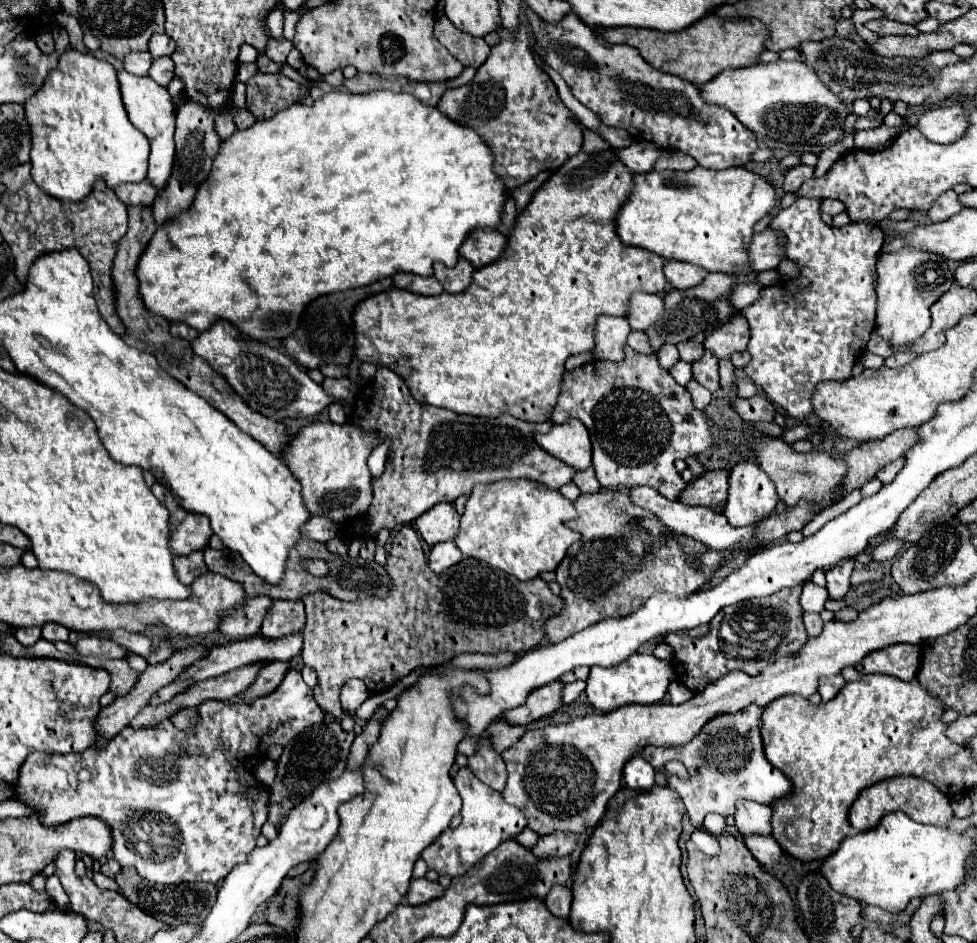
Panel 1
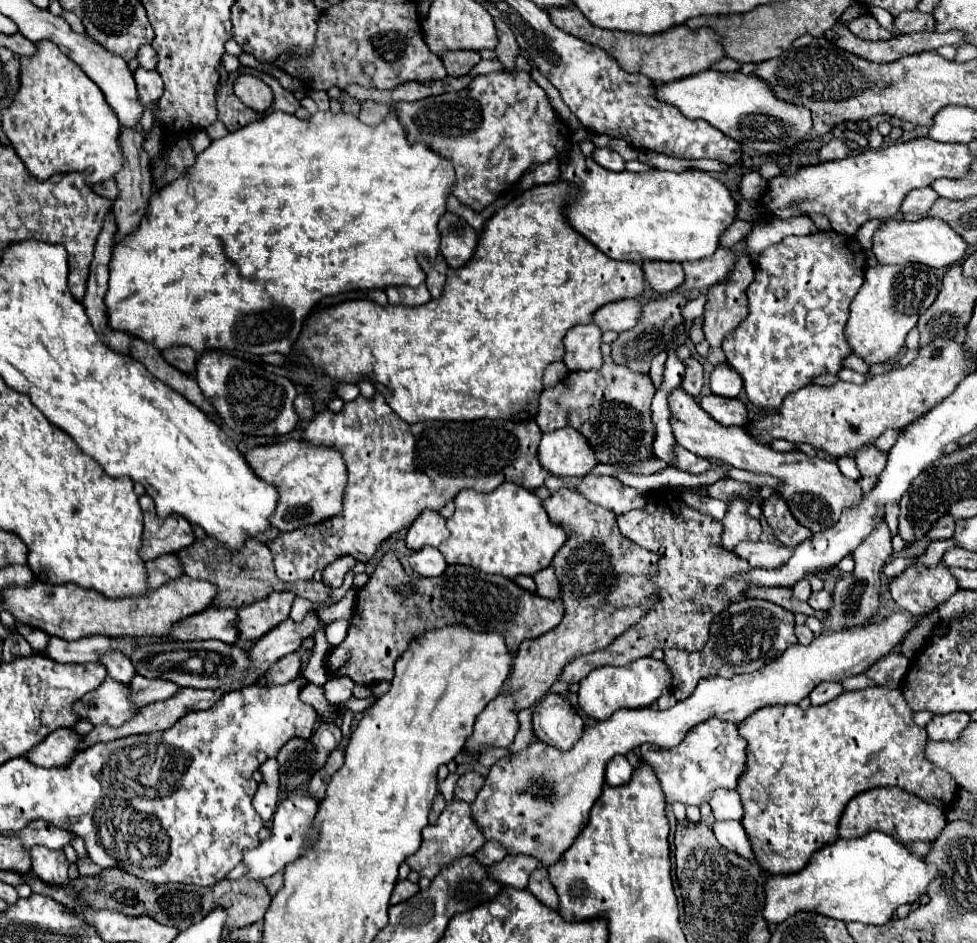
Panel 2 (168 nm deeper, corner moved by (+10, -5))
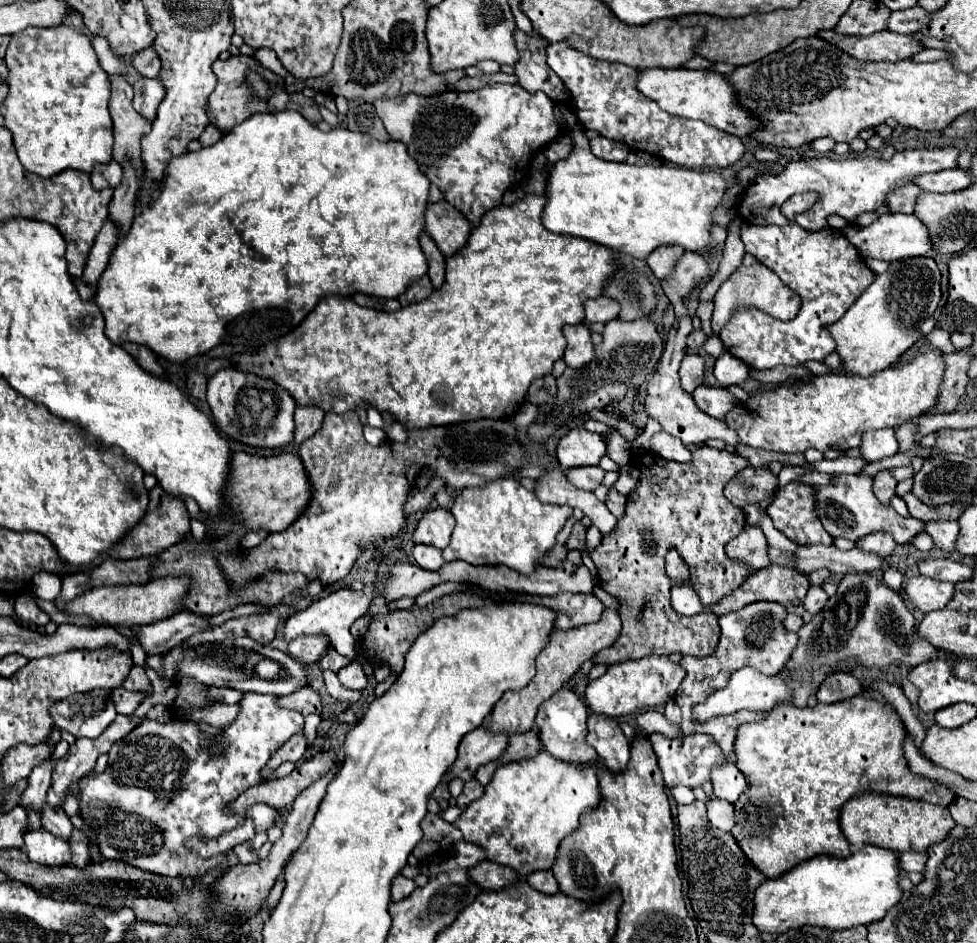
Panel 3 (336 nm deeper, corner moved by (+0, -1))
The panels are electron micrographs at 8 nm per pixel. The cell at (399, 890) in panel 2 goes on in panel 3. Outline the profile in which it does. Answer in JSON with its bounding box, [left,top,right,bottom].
[391,875,415,901]

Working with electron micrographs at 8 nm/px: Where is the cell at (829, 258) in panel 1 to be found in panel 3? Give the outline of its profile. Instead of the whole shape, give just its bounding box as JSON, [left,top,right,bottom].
[719,192,875,369]

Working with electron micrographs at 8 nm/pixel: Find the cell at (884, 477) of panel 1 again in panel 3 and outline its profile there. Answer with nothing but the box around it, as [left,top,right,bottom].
[861,429,897,461]

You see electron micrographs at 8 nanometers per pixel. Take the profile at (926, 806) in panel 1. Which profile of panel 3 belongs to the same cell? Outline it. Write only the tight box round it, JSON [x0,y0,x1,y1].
[839,793,955,853]

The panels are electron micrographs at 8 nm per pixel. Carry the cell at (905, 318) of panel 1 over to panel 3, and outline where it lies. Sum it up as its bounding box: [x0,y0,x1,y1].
[829,257,941,377]

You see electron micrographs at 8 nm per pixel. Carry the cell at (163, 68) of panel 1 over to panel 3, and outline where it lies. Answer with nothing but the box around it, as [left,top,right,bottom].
[133,79,165,121]

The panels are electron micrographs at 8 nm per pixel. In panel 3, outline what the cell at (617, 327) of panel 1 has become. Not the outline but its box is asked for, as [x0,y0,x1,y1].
[563,325,593,367]

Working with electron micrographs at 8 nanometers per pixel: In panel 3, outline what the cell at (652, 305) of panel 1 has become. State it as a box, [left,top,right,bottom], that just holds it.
[585,297,619,323]

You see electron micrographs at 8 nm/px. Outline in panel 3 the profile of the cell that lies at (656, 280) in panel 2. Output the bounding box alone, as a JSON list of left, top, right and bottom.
[647,247,683,279]

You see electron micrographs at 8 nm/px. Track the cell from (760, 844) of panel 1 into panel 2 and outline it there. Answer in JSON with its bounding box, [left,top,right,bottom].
[713,821,755,861]

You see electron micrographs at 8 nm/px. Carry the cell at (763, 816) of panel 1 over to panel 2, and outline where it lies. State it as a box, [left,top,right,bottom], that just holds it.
[711,791,745,821]

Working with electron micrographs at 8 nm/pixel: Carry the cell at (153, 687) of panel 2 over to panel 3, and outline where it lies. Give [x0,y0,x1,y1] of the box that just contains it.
[111,687,143,715]

